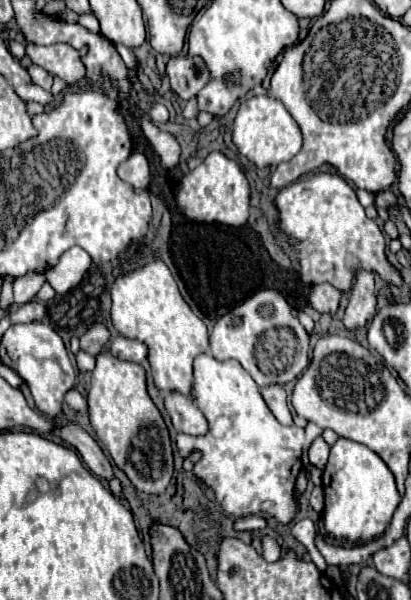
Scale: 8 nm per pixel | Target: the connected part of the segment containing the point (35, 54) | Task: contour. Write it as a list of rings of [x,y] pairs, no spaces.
[[[27,44],[27,56],[31,58],[31,62],[45,68],[49,74],[63,78],[67,84],[75,84],[85,76],[81,54],[83,50],[77,52],[69,44]]]

